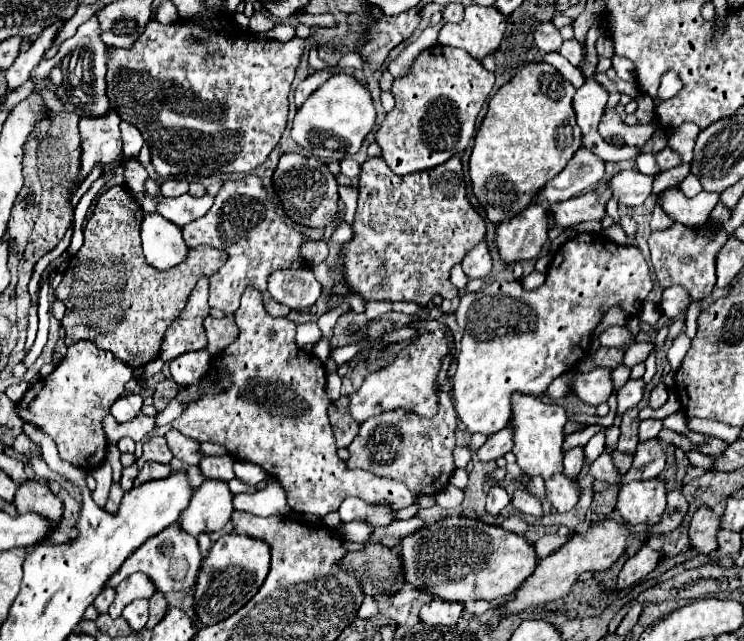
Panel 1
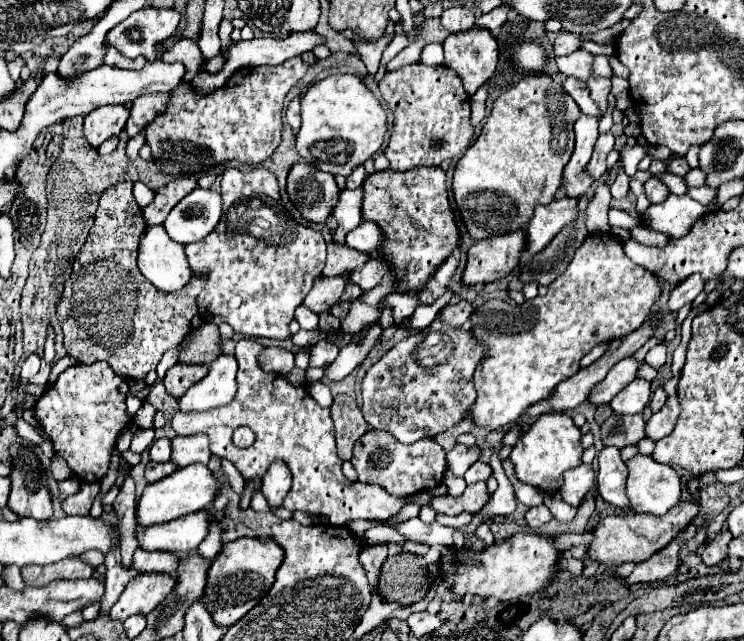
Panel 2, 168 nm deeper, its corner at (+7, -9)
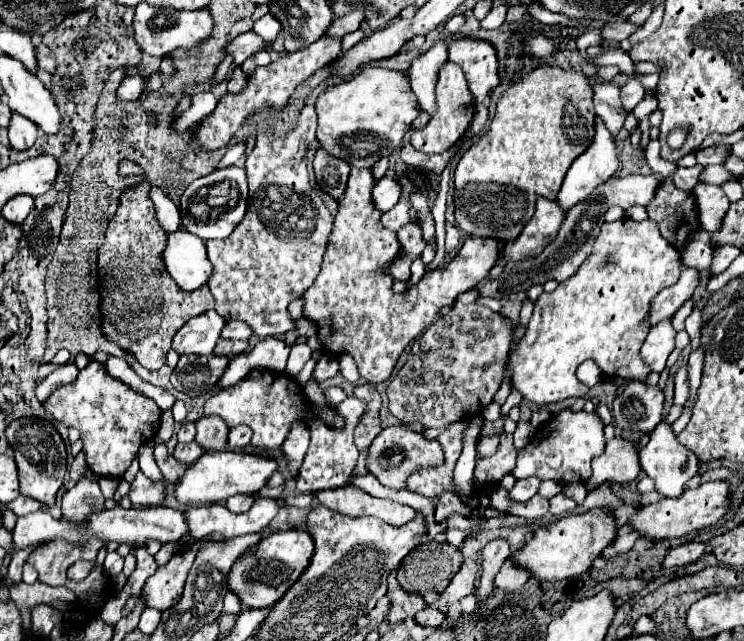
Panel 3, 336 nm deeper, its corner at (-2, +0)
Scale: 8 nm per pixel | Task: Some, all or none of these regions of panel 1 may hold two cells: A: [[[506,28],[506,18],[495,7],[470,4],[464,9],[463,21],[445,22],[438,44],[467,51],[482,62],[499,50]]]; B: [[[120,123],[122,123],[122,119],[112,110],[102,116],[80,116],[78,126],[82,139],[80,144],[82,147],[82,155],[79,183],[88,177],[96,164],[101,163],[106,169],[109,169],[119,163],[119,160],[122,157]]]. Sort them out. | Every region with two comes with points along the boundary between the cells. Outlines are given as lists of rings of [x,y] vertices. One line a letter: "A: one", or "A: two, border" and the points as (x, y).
A: one
B: one

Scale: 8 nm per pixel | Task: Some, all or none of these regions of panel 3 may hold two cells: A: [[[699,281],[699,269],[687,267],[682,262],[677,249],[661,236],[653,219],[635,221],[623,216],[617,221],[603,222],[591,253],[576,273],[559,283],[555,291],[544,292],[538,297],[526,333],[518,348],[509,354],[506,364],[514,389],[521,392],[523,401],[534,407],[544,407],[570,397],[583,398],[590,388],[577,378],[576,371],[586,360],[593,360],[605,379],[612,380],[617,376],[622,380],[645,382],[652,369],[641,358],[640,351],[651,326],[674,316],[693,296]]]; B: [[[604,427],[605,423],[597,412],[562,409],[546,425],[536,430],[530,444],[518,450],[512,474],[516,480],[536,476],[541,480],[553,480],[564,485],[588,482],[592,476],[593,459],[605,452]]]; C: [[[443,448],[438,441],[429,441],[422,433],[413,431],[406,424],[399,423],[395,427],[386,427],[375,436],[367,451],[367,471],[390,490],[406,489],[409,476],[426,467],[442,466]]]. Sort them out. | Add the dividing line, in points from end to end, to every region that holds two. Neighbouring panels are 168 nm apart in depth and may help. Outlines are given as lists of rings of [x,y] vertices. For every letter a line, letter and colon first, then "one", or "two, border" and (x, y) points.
A: two, border (683, 263), (679, 267), (676, 281), (663, 288), (652, 299), (647, 315), (650, 326)
B: one
C: one

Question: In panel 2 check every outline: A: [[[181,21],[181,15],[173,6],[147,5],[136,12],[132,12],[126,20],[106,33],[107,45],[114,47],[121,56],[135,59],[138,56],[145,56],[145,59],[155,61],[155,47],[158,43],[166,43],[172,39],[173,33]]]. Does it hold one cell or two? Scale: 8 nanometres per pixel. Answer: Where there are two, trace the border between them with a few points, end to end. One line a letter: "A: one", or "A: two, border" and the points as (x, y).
A: one

